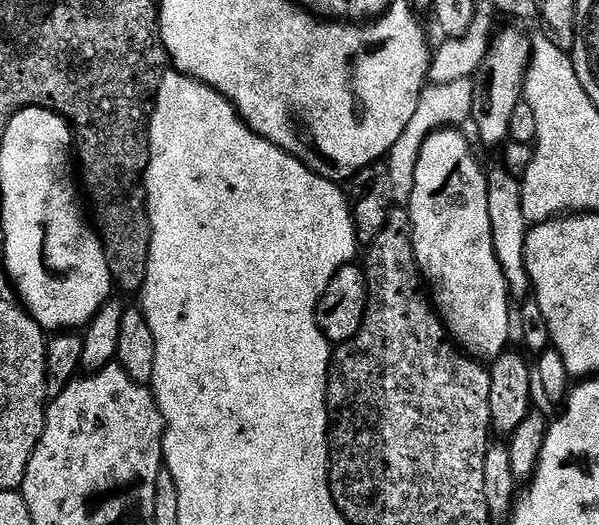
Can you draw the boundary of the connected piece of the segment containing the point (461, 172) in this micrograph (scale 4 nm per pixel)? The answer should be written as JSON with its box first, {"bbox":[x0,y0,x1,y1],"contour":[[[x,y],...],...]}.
{"bbox":[408,128,512,360],"contour":[[[447,128],[437,130],[427,142],[422,145],[420,160],[416,164],[416,184],[412,192],[408,195],[408,209],[412,228],[414,229],[414,255],[418,261],[418,268],[422,272],[425,285],[432,295],[432,305],[438,311],[442,325],[445,326],[447,334],[465,353],[475,360],[493,360],[501,356],[508,350],[508,320],[512,309],[512,299],[510,297],[510,287],[506,285],[506,277],[500,268],[500,260],[496,260],[496,248],[492,242],[492,219],[488,216],[488,184],[486,183],[487,171],[482,170],[478,163],[478,158],[474,155],[474,150],[470,147],[468,139],[462,135],[463,131],[458,128]]]}

